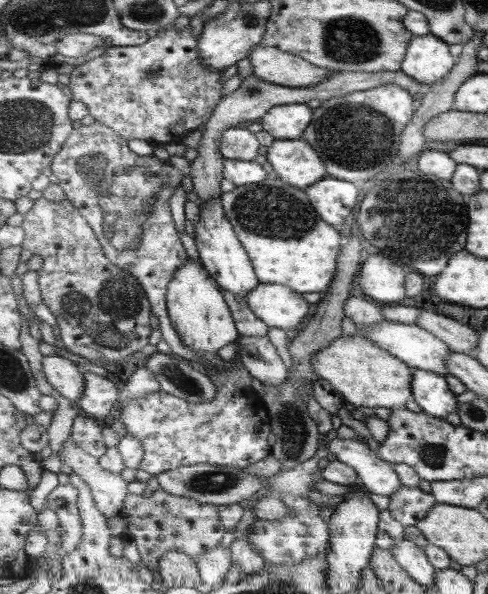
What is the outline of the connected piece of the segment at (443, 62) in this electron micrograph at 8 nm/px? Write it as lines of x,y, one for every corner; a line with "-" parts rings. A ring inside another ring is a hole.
430,33
425,36
415,36
413,38
401,70
420,83
427,83
430,86
434,86
435,83
442,81
451,73
457,62
458,58
455,58
450,53
450,44

